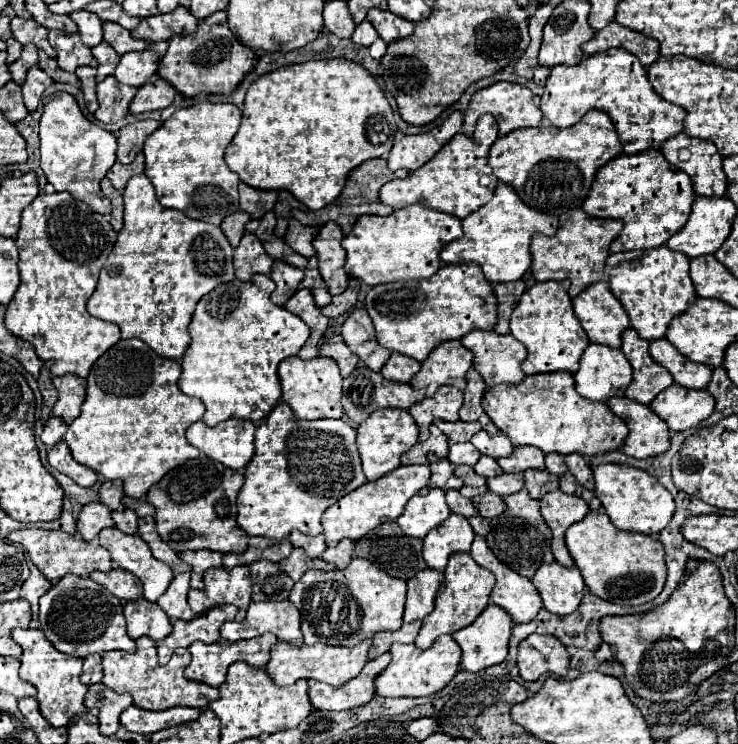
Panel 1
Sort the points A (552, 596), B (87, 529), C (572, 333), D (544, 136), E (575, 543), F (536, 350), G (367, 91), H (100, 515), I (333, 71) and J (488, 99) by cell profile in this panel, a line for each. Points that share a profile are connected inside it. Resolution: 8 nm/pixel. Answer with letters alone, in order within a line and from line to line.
A
B H
C F
D
E
G I
J

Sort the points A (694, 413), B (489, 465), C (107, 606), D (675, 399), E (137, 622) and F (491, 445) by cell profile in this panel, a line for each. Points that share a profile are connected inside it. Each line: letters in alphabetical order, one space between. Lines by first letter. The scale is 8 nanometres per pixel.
A D
B
C
E
F

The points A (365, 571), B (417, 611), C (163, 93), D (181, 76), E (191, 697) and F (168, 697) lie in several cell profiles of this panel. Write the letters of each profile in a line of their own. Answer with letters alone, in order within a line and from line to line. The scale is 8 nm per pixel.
A
B
C
D
E F

